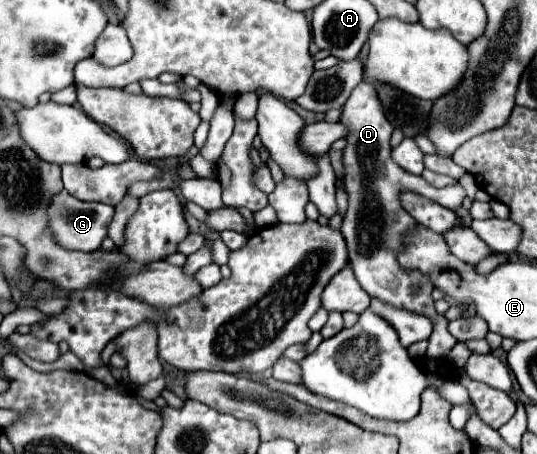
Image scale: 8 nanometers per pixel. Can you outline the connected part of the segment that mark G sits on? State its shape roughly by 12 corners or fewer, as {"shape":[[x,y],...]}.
{"shape":[[53,195],[47,227],[69,251],[97,251],[115,209]]}

